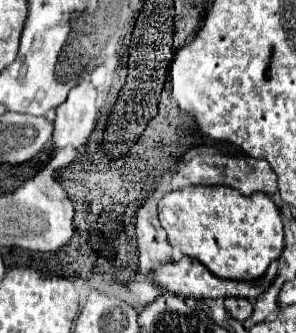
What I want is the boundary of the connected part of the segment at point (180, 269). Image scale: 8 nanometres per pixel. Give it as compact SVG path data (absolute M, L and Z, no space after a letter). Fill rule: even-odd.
M182 258L180 262L170 262L170 264L160 264L154 272L152 278L156 284L160 284L162 288L170 290L172 294L180 296L180 298L228 298L228 296L240 296L240 298L258 298L262 294L262 290L266 290L266 286L270 286L270 282L278 276L278 262L272 262L270 268L266 270L266 274L258 280L248 282L238 282L238 280L224 280L214 276L206 266L202 266L198 260L192 258Z

